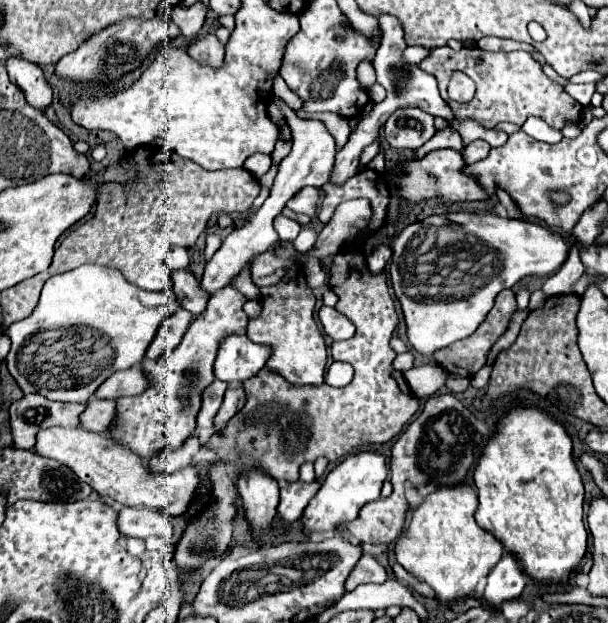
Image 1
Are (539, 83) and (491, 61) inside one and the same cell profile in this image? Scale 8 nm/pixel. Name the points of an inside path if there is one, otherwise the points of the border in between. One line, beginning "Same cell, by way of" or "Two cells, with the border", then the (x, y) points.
Same cell, by way of (517, 76)

